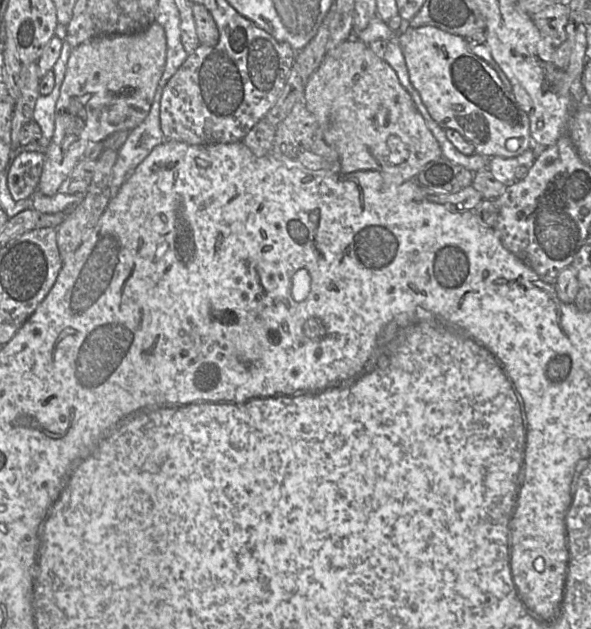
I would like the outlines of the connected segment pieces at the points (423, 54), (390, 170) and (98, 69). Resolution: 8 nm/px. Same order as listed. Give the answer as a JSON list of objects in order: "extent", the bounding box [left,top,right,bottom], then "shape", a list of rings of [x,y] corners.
[{"extent":[395,26,535,159],"shape":[[[408,26],[403,32],[398,32],[395,40],[399,43],[403,52],[405,63],[409,73],[409,79],[413,87],[419,92],[421,100],[426,106],[431,117],[444,129],[454,129],[458,131],[468,142],[470,142],[474,148],[475,153],[491,159],[494,156],[500,156],[504,158],[512,158],[519,156],[527,149],[535,146],[530,133],[530,120],[528,114],[519,106],[511,88],[507,88],[501,81],[497,72],[482,58],[472,53],[467,47],[466,38],[458,35],[453,35],[440,30],[434,26],[422,26],[419,28],[413,28]]]},{"extent":[304,37,442,184],"shape":[[[351,37],[350,39],[341,42],[335,48],[326,52],[321,65],[310,76],[305,84],[304,98],[307,108],[320,123],[326,142],[337,151],[340,159],[340,172],[342,173],[378,171],[382,173],[389,182],[401,184],[405,181],[416,179],[417,175],[426,164],[442,156],[441,148],[437,139],[428,128],[410,94],[399,82],[395,70],[384,59],[374,54],[368,45],[360,40],[357,40],[355,37]]]},{"extent":[36,21,167,196],"shape":[[[153,21],[143,31],[95,37],[71,50],[67,70],[55,110],[55,130],[45,153],[45,161],[36,192],[49,196],[62,191],[77,162],[90,146],[102,142],[117,131],[130,132],[147,117],[166,64],[167,42],[164,28]]]}]

